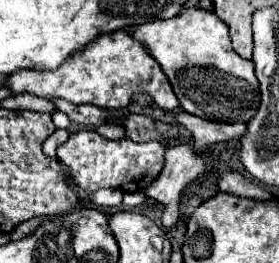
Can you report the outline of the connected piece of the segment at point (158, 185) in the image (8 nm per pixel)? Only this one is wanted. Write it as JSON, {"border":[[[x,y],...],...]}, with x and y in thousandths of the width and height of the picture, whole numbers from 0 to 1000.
{"border":[[[663,544],[656,559],[606,559],[591,582],[591,627],[570,673],[520,719],[520,741],[570,764],[591,802],[577,817],[577,871],[591,886],[627,871],[642,833],[642,764],[656,719],[706,681],[720,650],[749,635],[742,582],[728,597],[692,589],[692,551]]]}

